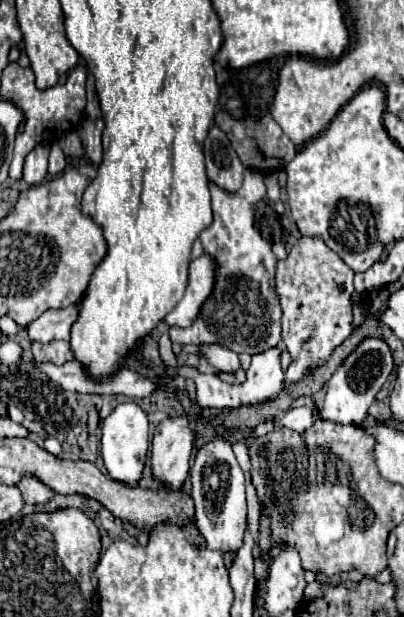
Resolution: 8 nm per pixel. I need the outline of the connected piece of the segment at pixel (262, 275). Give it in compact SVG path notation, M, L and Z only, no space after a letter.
M249 171L245 173L245 181L241 185L241 189L231 195L223 189L219 189L217 185L209 185L211 189L211 201L213 201L213 223L201 233L201 243L205 253L215 261L215 285L211 295L207 297L207 301L201 307L201 313L197 315L197 319L189 325L189 327L171 327L169 329L169 337L171 341L177 343L217 343L225 349L231 349L235 353L263 353L263 349L271 349L275 345L281 343L281 305L279 305L279 297L275 293L275 265L277 265L277 257L271 249L271 243L267 243L261 233L255 229L255 203L267 199L267 187L263 183L261 173L257 171Z

